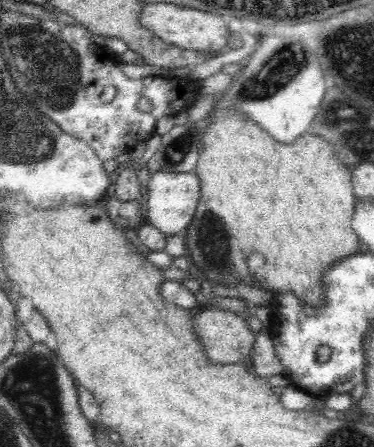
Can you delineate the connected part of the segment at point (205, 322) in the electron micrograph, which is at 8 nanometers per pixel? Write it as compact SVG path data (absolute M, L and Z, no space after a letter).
M214 306L203 307L203 311L192 317L194 334L199 338L206 356L219 365L245 364L251 356L255 341L254 332L245 319L238 314Z

